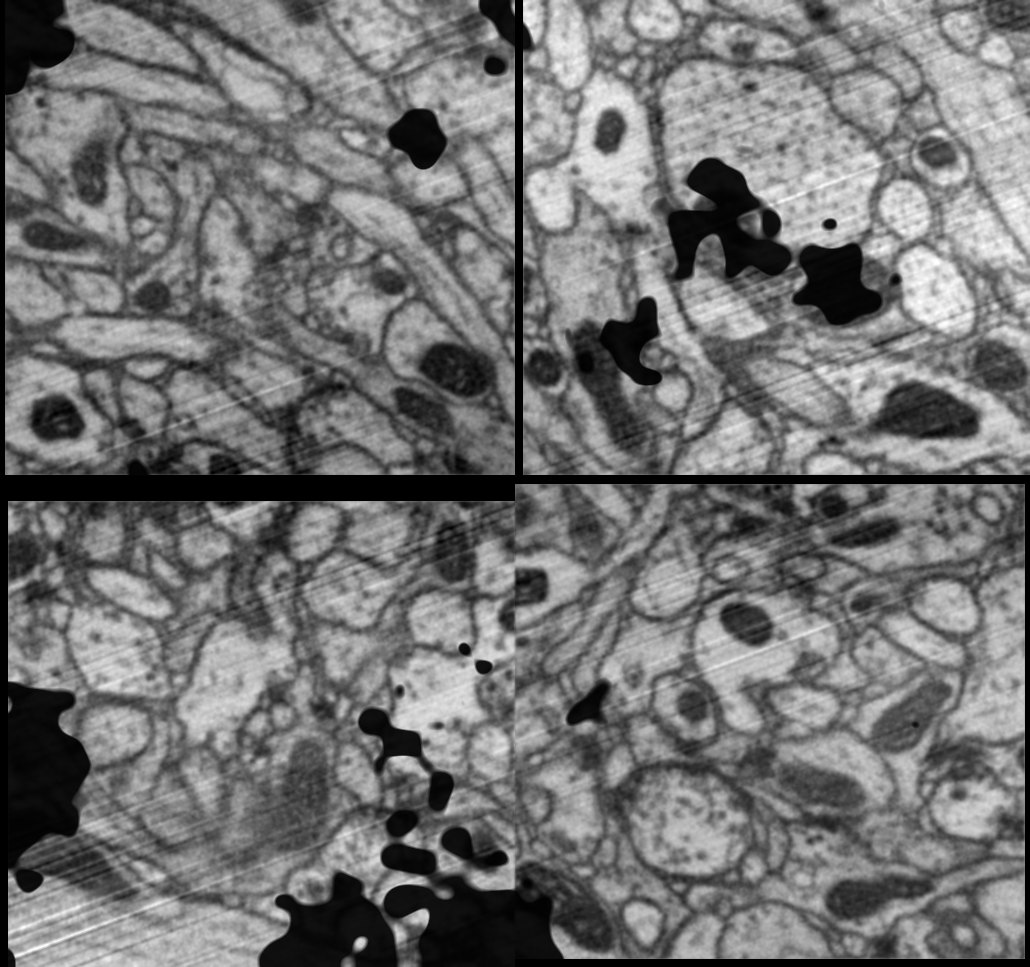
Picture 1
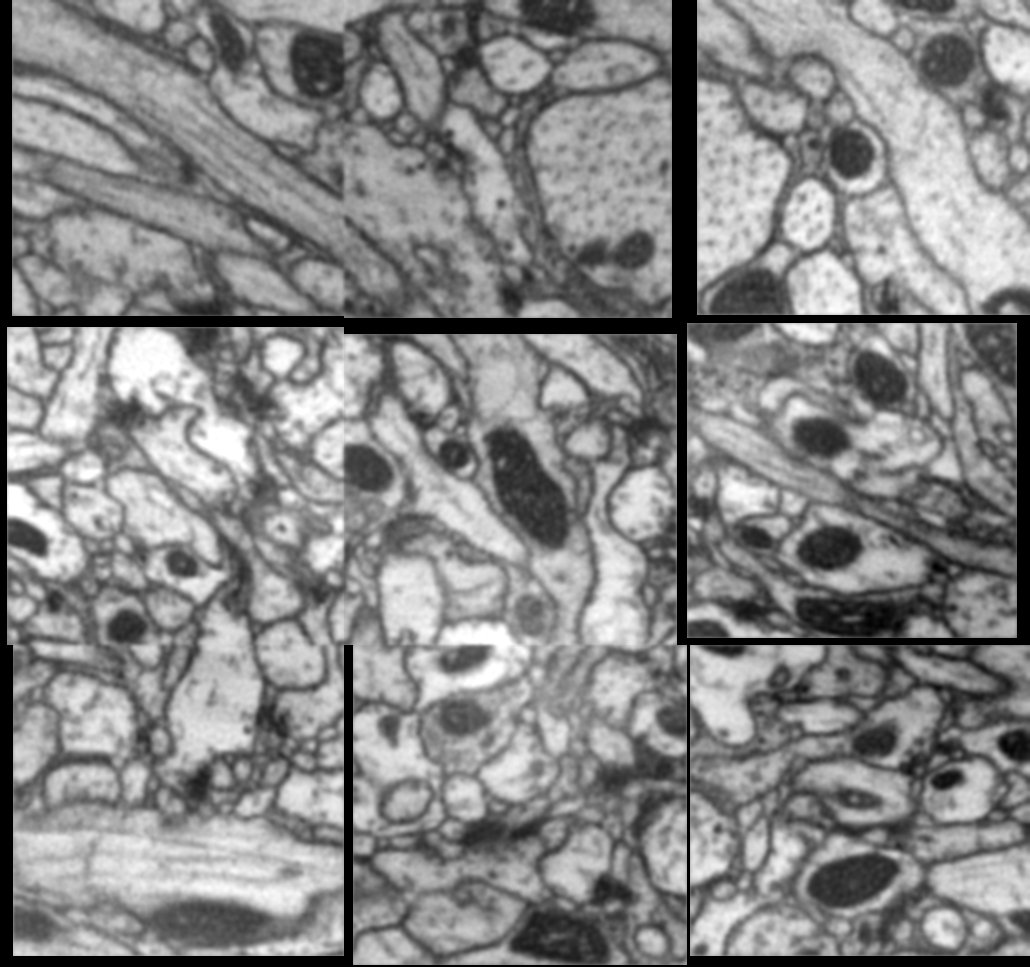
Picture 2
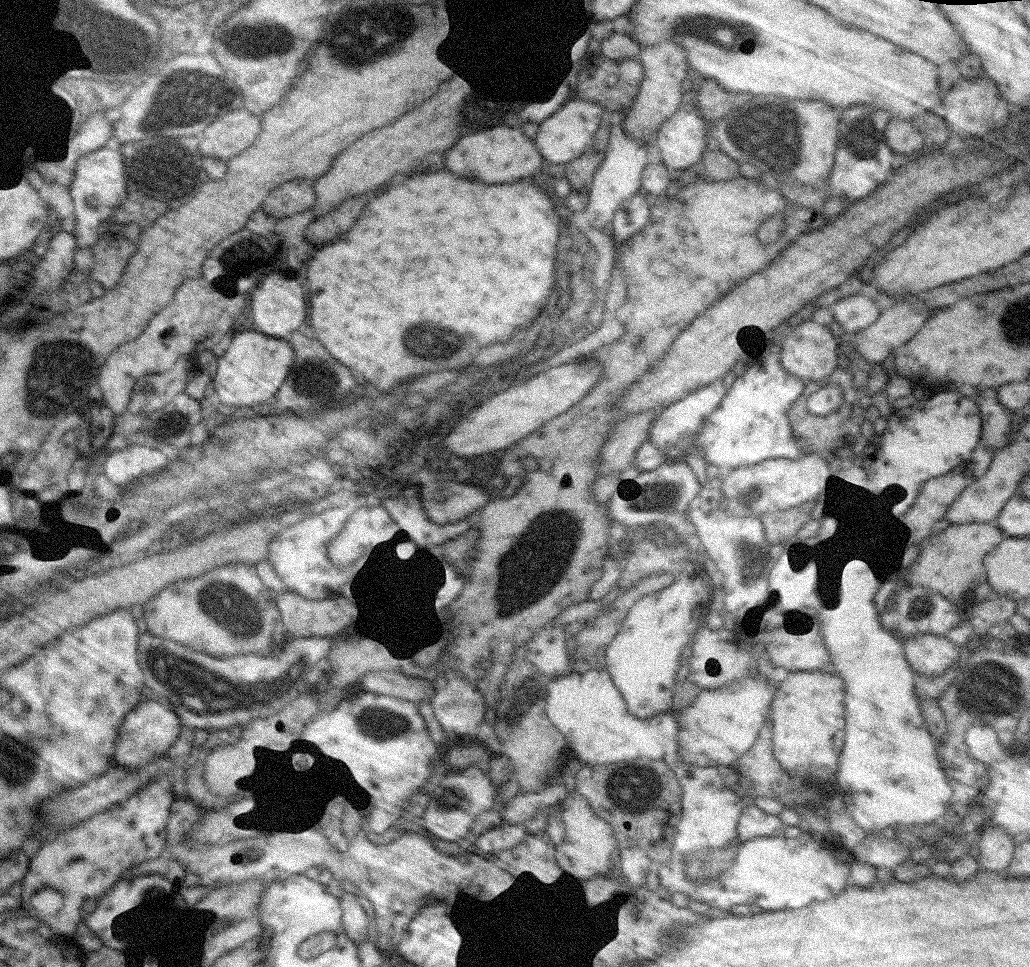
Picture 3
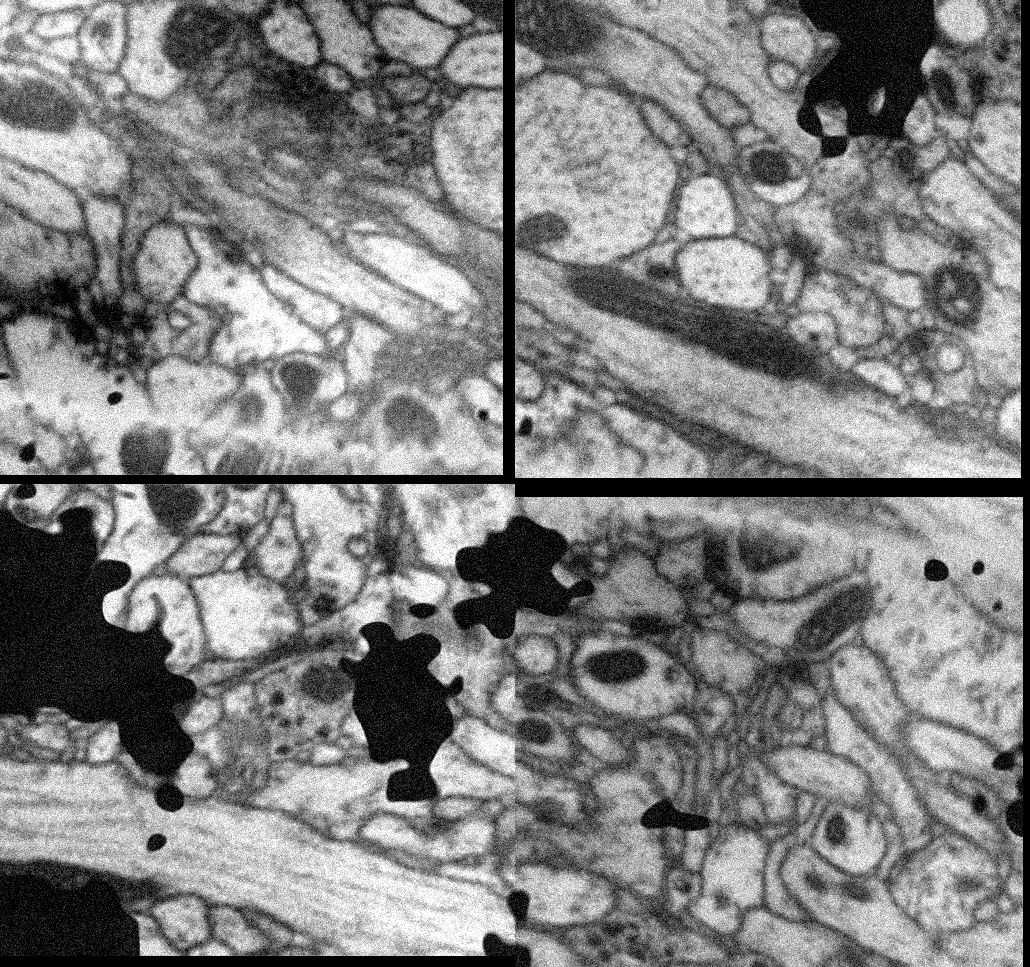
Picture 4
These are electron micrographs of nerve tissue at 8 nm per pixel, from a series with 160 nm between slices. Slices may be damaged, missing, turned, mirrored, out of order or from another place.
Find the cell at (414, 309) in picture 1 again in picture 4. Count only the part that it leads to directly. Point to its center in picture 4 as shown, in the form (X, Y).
(189, 392)

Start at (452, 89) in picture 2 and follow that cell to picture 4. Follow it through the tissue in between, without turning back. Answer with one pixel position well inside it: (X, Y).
(411, 89)

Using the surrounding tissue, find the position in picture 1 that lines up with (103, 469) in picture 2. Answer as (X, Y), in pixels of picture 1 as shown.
(163, 363)

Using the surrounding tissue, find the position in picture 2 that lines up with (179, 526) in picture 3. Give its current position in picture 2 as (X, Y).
(884, 479)

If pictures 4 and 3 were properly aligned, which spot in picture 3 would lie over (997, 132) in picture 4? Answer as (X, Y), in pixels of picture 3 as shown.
(14, 217)

